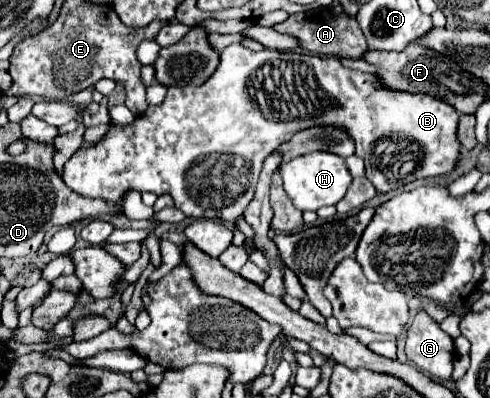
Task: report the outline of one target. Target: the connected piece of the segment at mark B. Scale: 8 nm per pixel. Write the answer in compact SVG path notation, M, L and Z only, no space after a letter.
M234 43L230 47L226 47L222 51L222 61L218 65L218 69L206 79L206 83L192 87L178 87L172 85L168 89L168 97L152 107L150 111L144 111L142 117L136 117L136 123L132 125L112 125L108 137L104 137L98 145L92 147L80 147L70 161L64 165L64 175L62 179L66 181L66 185L70 185L70 189L74 189L78 195L82 197L102 197L114 203L122 203L122 195L130 189L138 189L138 191L152 191L156 195L172 195L174 205L186 215L186 217L194 217L194 219L222 219L222 221L230 221L234 223L236 217L240 217L246 209L246 205L252 201L254 197L254 189L256 189L256 181L258 181L258 173L262 169L264 159L282 143L288 141L294 133L298 133L300 129L306 127L314 127L314 125L334 125L338 123L340 127L346 127L350 137L356 143L356 155L364 159L366 163L366 177L372 181L372 185L380 191L380 193L388 193L394 191L394 185L404 185L410 183L414 179L422 179L422 177L436 177L436 175L446 175L450 171L456 169L458 159L460 159L460 141L458 141L458 121L460 121L460 113L450 109L450 105L444 105L442 101L438 101L438 97L426 97L424 93L392 93L390 89L382 89L378 85L378 77L372 73L360 73L360 71L352 71L340 65L340 61L336 57L318 57L318 55L308 55L308 53L284 53L284 51L270 51L270 49L262 49L262 51L250 51L246 47L242 47L240 43Z

